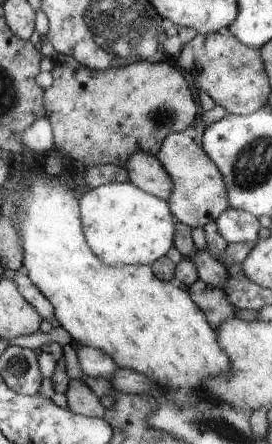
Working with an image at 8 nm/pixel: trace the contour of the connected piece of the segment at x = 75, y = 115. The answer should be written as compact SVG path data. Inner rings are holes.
M56 54L52 59L54 82L45 90L44 104L53 131L53 149L87 168L105 164L125 167L129 156L137 152L156 156L165 137L187 129L199 117L193 91L175 63L142 61L97 71L68 55Z

